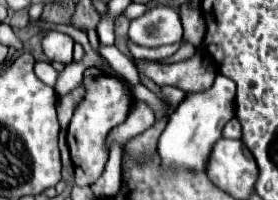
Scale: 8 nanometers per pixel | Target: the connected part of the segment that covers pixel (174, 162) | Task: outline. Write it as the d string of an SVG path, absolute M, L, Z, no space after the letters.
M217 75L215 83L201 93L187 93L177 109L169 115L169 123L159 137L159 155L165 167L189 167L193 171L205 171L209 153L229 119L235 117L235 83Z

